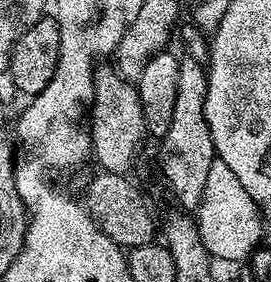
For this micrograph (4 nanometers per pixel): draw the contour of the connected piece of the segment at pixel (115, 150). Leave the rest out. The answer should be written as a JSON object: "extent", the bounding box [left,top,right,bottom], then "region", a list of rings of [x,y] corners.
{"extent":[89,65,149,175],"region":[[[103,65],[95,68],[95,100],[89,108],[89,130],[93,157],[103,166],[102,170],[112,175],[130,172],[143,147],[143,138],[148,138],[149,132],[138,86],[124,79],[118,70],[111,68],[110,71]]]}

